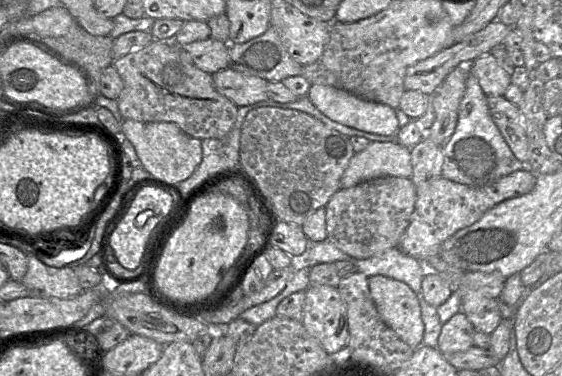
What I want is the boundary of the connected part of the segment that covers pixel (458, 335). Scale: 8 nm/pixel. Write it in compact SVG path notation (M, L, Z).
M459 311L442 325L437 348L443 354L464 352L473 346L474 331L463 311Z

